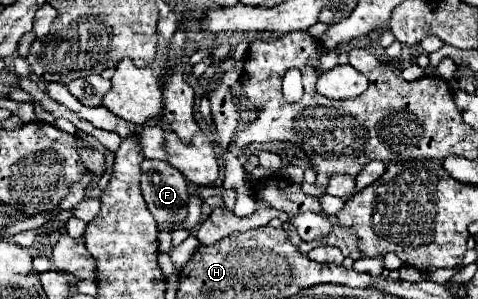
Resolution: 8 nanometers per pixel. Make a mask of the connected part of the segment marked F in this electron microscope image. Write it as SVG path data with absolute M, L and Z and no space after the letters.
M146 160L140 164L142 170L142 194L146 200L148 210L152 212L152 216L158 222L158 230L160 232L172 232L174 224L182 224L188 216L188 184L186 178L182 178L182 172L178 172L176 168L172 168L168 162L162 160Z

